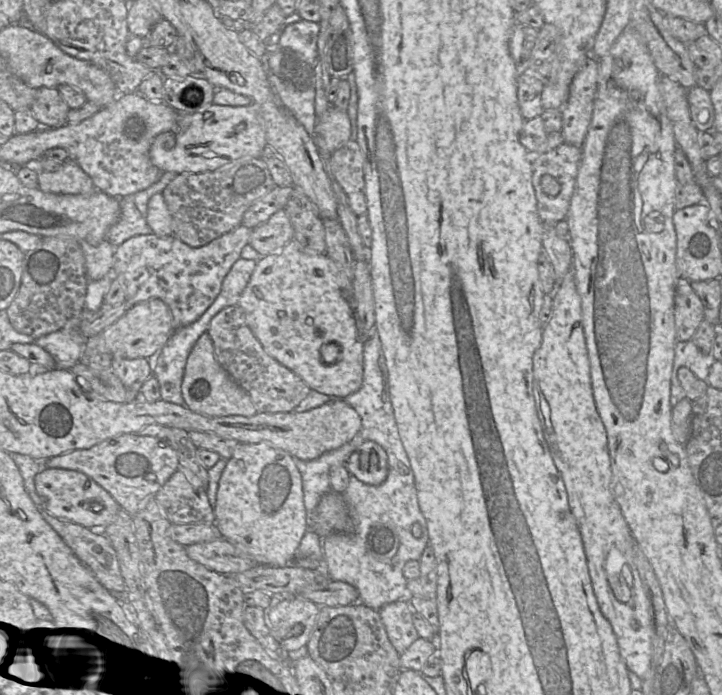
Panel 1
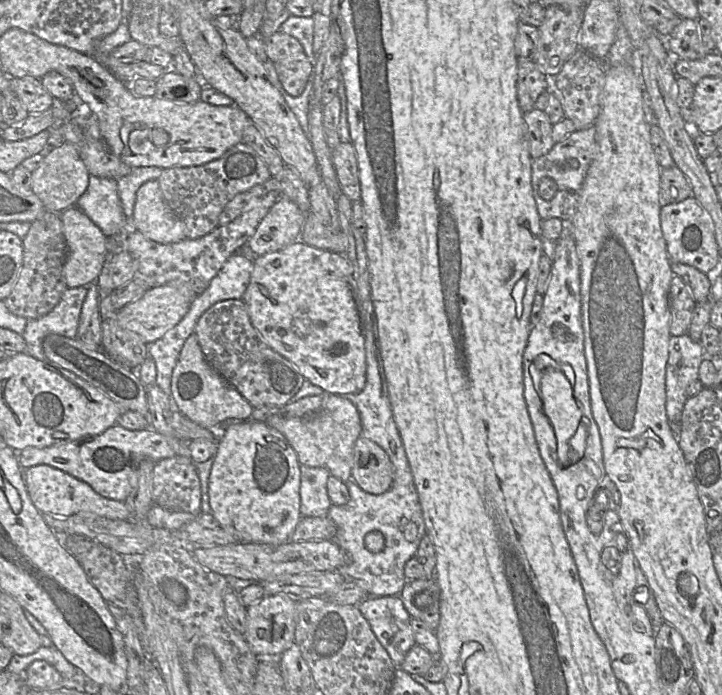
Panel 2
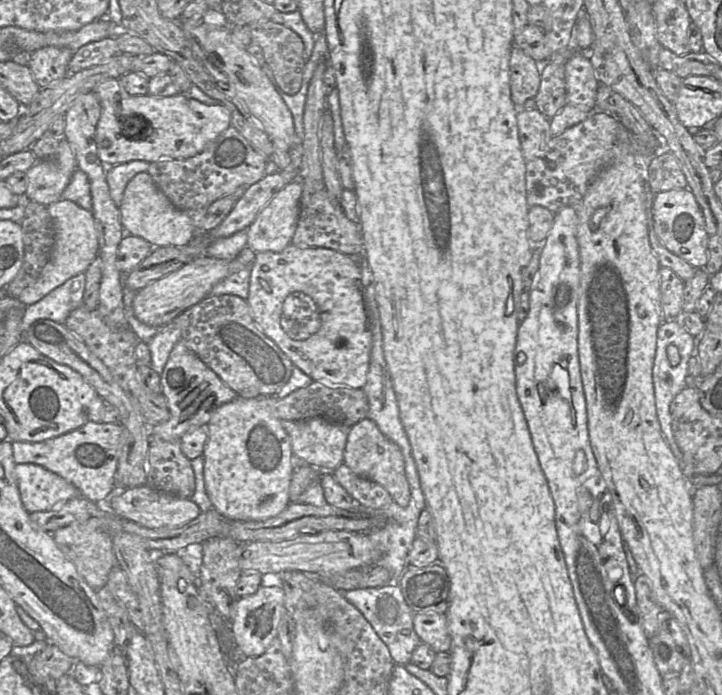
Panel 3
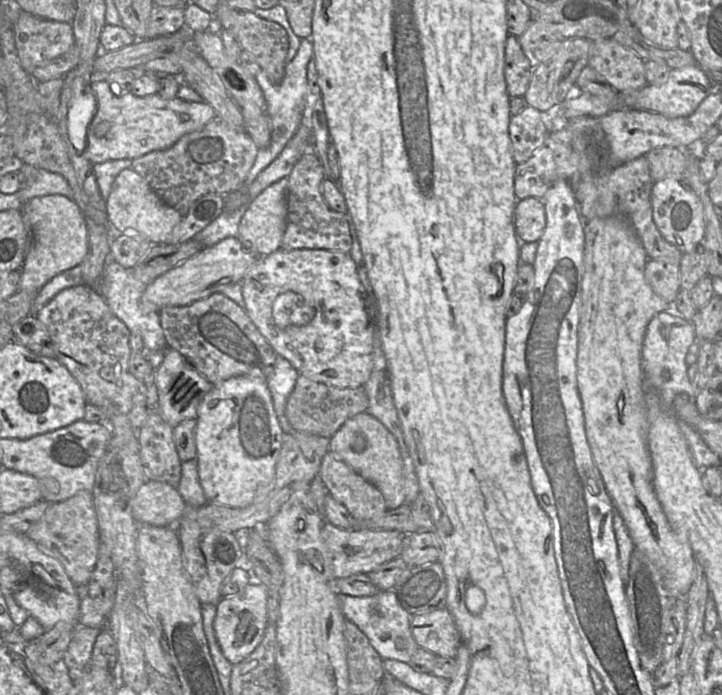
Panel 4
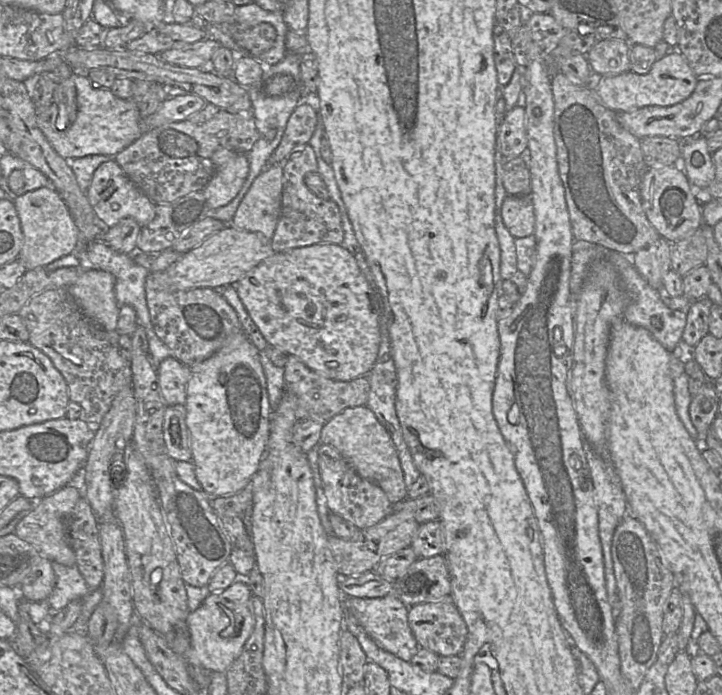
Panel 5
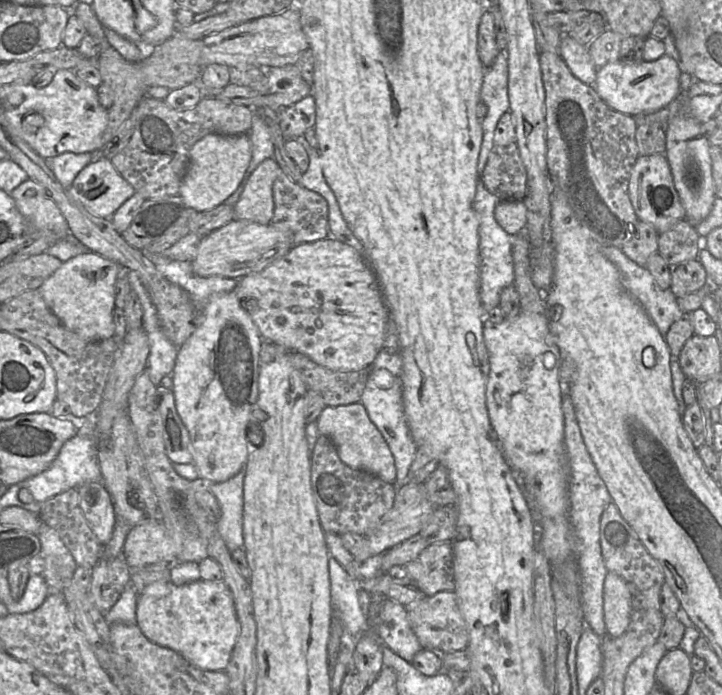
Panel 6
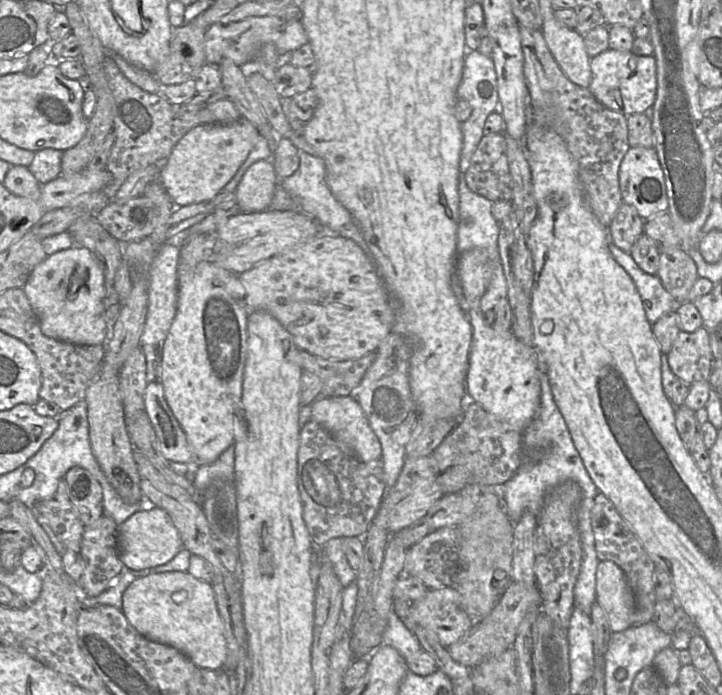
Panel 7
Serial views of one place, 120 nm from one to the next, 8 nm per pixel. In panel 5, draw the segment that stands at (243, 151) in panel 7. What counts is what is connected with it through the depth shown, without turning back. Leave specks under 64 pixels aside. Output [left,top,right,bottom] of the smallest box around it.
[202,148,249,210]

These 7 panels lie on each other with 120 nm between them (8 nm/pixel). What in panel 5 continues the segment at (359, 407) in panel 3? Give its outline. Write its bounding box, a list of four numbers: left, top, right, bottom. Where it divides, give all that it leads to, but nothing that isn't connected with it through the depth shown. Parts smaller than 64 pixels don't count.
[284,355,369,423]

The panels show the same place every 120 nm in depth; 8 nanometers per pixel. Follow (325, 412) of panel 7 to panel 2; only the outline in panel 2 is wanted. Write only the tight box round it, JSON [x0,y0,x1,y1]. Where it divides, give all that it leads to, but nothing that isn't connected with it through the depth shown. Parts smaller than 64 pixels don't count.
[351,436,394,495]

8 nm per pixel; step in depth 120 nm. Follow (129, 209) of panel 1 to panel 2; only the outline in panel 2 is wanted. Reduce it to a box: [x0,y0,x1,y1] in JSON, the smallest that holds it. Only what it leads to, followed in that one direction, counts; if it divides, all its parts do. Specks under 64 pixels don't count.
[76,175,131,237]

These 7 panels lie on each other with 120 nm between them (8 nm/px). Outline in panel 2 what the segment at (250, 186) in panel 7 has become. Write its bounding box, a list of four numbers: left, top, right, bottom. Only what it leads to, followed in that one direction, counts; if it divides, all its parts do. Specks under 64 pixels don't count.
[247,196,305,256]

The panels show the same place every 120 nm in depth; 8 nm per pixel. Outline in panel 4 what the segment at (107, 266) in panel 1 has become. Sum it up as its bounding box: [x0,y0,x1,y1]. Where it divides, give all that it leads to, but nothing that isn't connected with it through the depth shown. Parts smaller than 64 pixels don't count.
[18,195,88,295]

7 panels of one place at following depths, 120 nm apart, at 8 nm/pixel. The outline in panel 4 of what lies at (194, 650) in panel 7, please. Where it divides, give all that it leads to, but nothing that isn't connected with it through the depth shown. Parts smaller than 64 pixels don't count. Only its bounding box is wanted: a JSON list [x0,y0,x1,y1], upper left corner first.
[215,583,268,665]

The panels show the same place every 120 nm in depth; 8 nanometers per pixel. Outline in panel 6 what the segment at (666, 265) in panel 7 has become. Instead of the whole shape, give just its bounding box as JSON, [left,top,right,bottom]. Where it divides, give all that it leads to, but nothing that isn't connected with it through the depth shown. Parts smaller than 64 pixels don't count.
[670,260,706,298]

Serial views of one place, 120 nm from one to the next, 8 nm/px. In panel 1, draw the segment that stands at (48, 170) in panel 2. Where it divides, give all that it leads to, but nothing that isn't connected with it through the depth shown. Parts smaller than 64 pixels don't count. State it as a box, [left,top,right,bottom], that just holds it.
[38,159,95,194]

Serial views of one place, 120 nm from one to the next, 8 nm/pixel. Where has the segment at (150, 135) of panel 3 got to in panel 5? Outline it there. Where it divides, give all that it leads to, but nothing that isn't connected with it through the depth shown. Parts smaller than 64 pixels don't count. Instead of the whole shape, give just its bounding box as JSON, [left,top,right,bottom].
[36,74,207,158]

